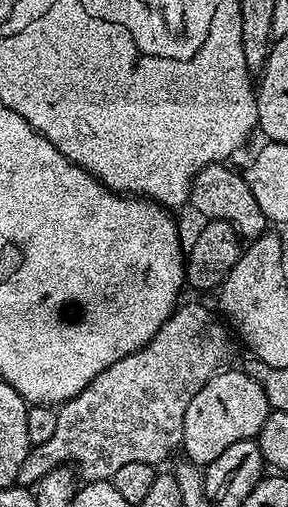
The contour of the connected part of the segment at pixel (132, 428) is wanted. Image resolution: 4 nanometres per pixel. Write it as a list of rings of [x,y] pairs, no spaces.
[[[184,303],[174,310],[147,345],[103,369],[91,385],[87,385],[73,399],[66,399],[60,404],[62,407],[57,411],[55,434],[48,441],[43,441],[43,445],[30,450],[27,466],[19,469],[17,483],[20,486],[32,488],[48,471],[66,465],[72,465],[82,480],[91,483],[100,479],[112,480],[122,465],[131,465],[135,461],[161,465],[173,450],[176,452],[180,448],[187,405],[191,405],[195,393],[207,385],[210,377],[222,370],[224,363],[221,362],[229,355],[230,335],[226,324],[220,318],[217,320],[203,304]]]

